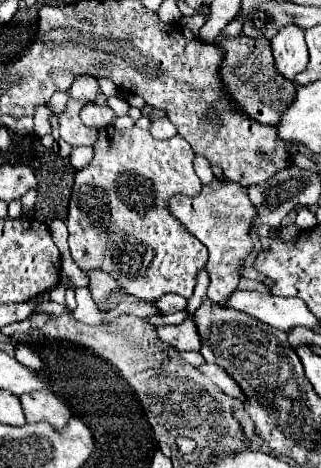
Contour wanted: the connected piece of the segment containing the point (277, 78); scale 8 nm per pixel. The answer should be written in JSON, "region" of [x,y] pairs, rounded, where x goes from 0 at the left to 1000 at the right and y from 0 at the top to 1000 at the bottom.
{"region":[[[751,73],[720,85],[695,85],[682,77],[676,94],[701,107],[701,124],[688,132],[695,179],[707,184],[732,218],[745,218],[745,231],[813,265],[869,261],[869,235],[894,235],[894,226],[907,226],[907,209],[919,209],[925,179],[894,175],[894,167],[882,167],[857,150],[838,85],[788,85]]]}

